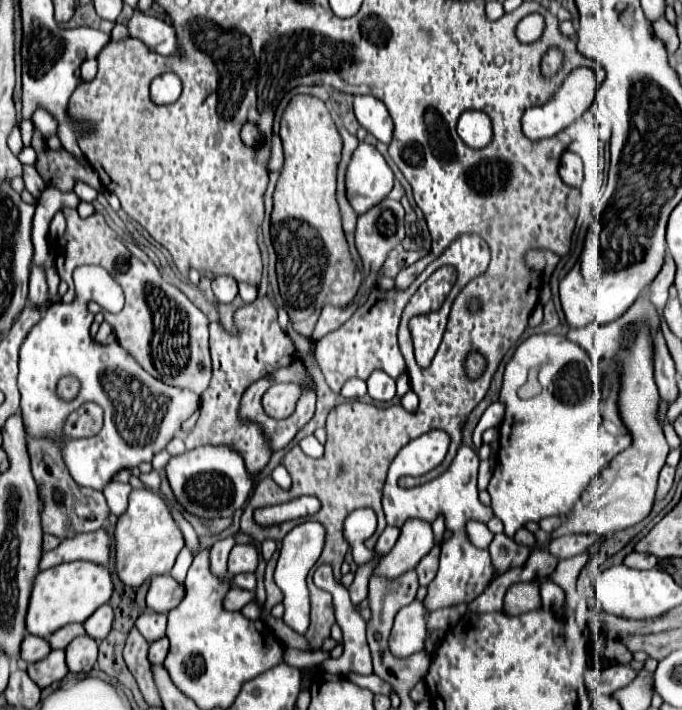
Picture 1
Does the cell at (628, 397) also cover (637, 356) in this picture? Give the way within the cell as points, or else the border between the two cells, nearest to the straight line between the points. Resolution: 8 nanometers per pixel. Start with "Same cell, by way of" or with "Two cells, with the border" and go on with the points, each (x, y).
Same cell, by way of (633, 377)

